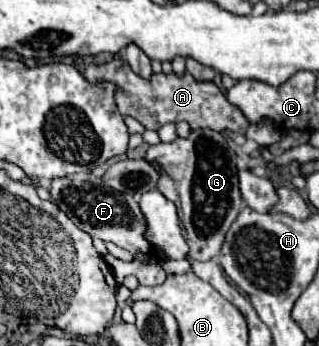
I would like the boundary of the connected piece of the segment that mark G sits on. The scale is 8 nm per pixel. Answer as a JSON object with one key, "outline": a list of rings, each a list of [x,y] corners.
{"outline":[[[210,129],[192,131],[188,139],[176,139],[174,143],[158,143],[146,151],[148,163],[162,171],[158,179],[158,191],[178,205],[184,239],[190,245],[190,261],[208,261],[220,253],[224,235],[242,209],[242,197],[238,189],[236,153],[230,151],[222,133]]]}

